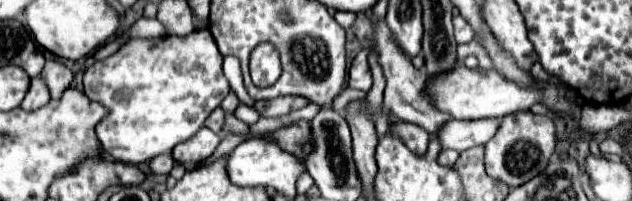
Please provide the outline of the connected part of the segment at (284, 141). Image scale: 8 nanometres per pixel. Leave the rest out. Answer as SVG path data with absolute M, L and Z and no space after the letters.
M298 120L288 126L282 126L274 132L266 132L266 134L258 134L258 136L268 142L274 142L282 150L286 150L288 154L294 154L300 162L306 162L310 150L314 150L310 122L306 122L306 120Z

